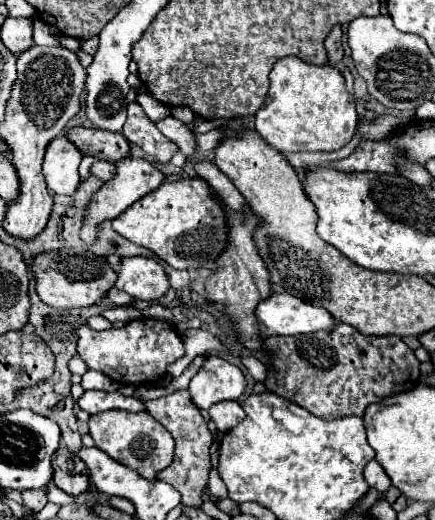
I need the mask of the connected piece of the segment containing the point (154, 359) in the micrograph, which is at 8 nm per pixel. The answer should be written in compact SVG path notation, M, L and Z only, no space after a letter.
M139 318L127 322L123 328L111 328L95 332L89 326L77 328L77 354L87 362L89 368L107 374L119 384L147 384L163 378L165 368L185 354L185 346L177 328L171 322L153 318Z

